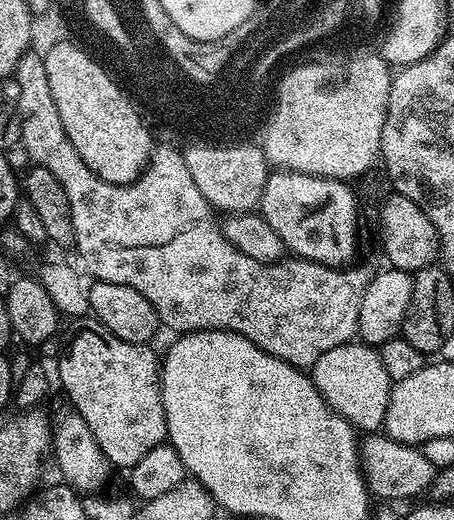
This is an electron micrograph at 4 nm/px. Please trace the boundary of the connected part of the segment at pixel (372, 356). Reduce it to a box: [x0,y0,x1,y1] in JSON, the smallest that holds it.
[312,341,392,433]

